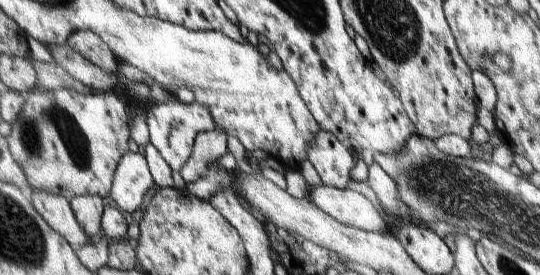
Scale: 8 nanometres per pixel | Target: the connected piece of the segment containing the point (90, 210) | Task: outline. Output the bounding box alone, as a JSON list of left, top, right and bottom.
[70,195,104,241]

